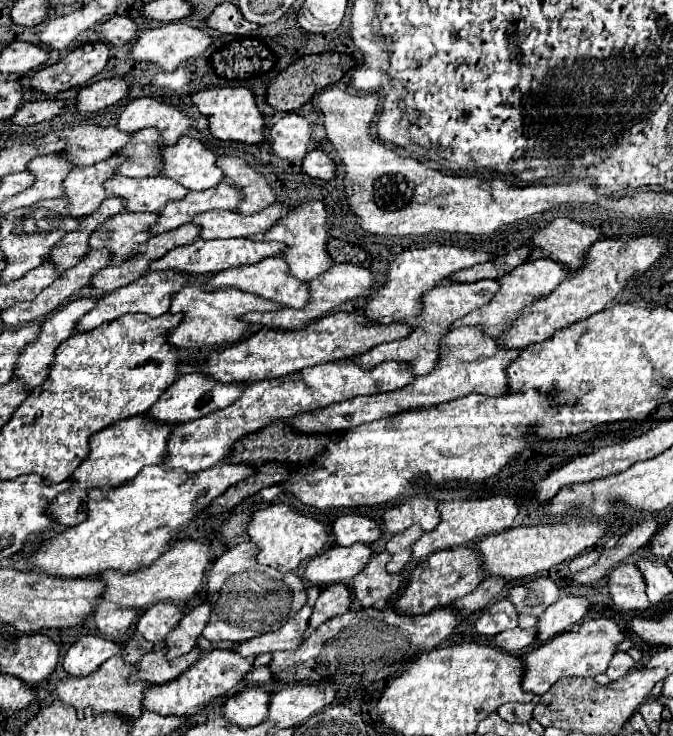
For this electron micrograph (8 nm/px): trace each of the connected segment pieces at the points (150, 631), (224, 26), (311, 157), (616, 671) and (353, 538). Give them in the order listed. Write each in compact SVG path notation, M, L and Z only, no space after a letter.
M154 603L140 615L136 631L150 643L162 643L166 635L180 623L182 615L184 613L174 603Z
M222 3L218 5L212 15L208 17L208 25L212 29L218 29L220 33L226 33L226 35L246 35L254 29L258 29L260 25L256 23L248 23L240 11L238 5L234 3Z
M314 149L310 151L306 157L304 157L304 163L302 163L302 171L310 177L316 177L316 179L324 179L324 181L330 181L336 177L336 163L334 159L324 151L324 149Z
M616 653L616 655L612 657L608 669L606 669L606 675L614 681L614 679L624 677L632 667L634 667L634 661L632 661L632 657L630 657L628 653Z
M342 515L332 525L334 545L354 545L354 543L372 543L380 537L380 527L364 515Z

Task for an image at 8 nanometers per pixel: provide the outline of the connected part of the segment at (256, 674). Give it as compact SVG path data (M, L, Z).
M253 666L251 670L246 674L245 679L248 682L261 684L273 680L272 672L268 666Z

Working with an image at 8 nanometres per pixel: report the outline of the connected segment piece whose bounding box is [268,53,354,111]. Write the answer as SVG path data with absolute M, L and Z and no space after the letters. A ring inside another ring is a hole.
M320 53L320 55L306 55L302 59L298 59L296 63L292 63L290 67L286 67L286 71L282 71L268 87L268 103L276 109L276 111L296 111L302 105L312 101L312 95L316 95L318 91L326 89L328 85L334 85L336 81L340 81L344 77L346 71L350 71L354 67L354 61L350 55L340 55L338 53Z

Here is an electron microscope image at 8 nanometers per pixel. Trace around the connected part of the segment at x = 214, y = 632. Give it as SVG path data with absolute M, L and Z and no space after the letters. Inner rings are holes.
M246 541L232 547L230 551L226 551L222 557L214 561L206 583L206 601L212 607L212 615L202 635L210 641L238 643L238 641L246 641L250 637L262 635L264 631L280 629L288 619L292 619L292 615L296 615L296 611L300 611L300 607L306 603L306 585L304 585L304 579L300 579L296 573L280 573L272 567L264 567L256 563L256 549L252 549L250 541Z

